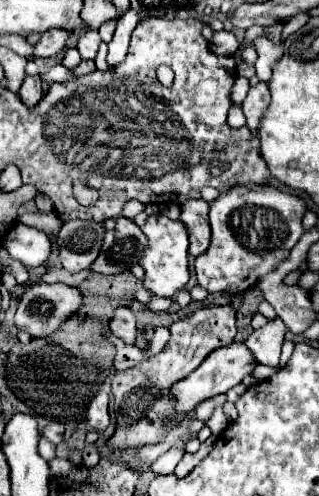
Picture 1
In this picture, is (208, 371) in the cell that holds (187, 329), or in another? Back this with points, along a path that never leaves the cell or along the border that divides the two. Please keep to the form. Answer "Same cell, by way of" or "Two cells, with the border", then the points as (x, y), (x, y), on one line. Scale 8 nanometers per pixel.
Two cells, with the border (172, 387), (173, 384), (184, 380), (195, 368), (198, 368), (213, 350), (230, 346), (234, 343)

